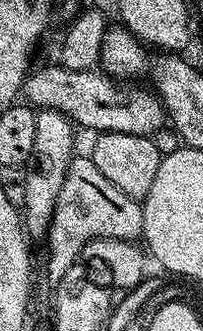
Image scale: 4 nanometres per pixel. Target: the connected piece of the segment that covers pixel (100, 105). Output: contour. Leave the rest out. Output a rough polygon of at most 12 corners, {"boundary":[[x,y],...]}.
{"boundary":[[60,63],[22,92],[96,134],[151,137],[165,125],[154,88]]}

